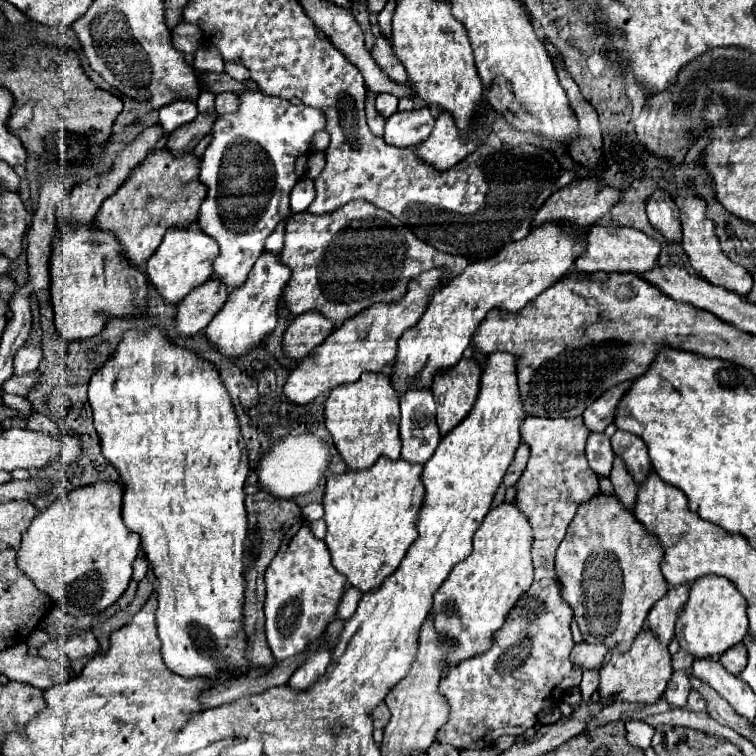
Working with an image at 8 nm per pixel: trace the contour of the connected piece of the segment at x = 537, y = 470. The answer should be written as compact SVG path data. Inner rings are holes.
M528 416L520 426L520 434L522 442L530 446L530 460L516 484L518 494L514 502L528 516L534 530L534 582L516 602L516 608L512 608L500 632L496 632L492 646L484 654L476 654L454 666L440 682L440 692L450 704L450 720L440 728L436 740L458 750L488 748L498 736L520 736L534 728L536 714L544 706L558 704L568 688L580 684L584 672L568 658L574 646L570 632L572 608L558 596L554 558L578 504L600 492L598 478L592 468L588 468L584 454L590 432L582 416Z

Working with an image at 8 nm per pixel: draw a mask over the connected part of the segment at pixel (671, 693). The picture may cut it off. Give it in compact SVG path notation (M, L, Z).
M676 670L666 686L666 700L676 706L676 708L682 708L686 706L686 698L688 698L688 692L690 692L690 680L688 680L688 670Z

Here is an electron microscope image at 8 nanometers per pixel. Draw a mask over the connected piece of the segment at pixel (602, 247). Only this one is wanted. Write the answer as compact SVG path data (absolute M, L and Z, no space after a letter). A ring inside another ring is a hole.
M598 220L596 224L592 224L586 242L586 252L574 264L580 272L648 272L658 264L662 248L656 238L650 238L648 234L634 228L610 224L608 220Z

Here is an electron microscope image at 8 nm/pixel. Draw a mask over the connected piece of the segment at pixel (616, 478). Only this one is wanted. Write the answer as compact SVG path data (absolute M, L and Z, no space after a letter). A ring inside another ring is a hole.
M614 458L610 480L614 484L614 494L618 496L618 500L628 510L632 510L634 500L636 500L636 492L638 492L638 484L628 476L628 470L624 468L624 462L620 462L620 458Z

